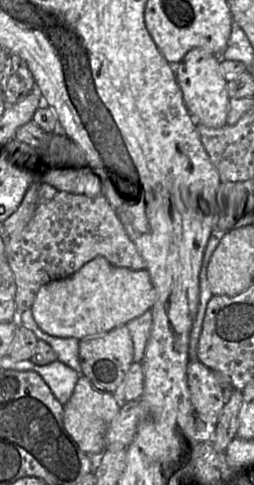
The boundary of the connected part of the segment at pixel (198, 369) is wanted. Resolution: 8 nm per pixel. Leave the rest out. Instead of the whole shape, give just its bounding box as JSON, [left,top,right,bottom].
[187,360,225,427]

